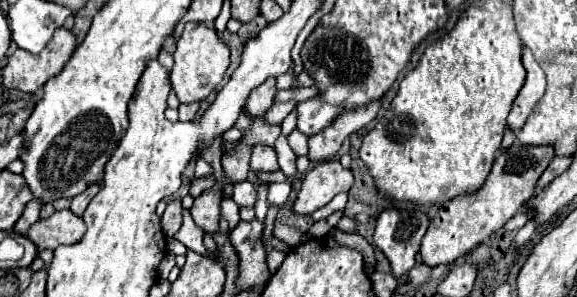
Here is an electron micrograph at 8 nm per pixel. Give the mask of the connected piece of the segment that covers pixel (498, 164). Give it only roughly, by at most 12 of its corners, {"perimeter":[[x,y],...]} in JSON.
{"perimeter":[[517,142],[481,190],[439,208],[421,240],[451,264],[533,198],[555,152]]}

